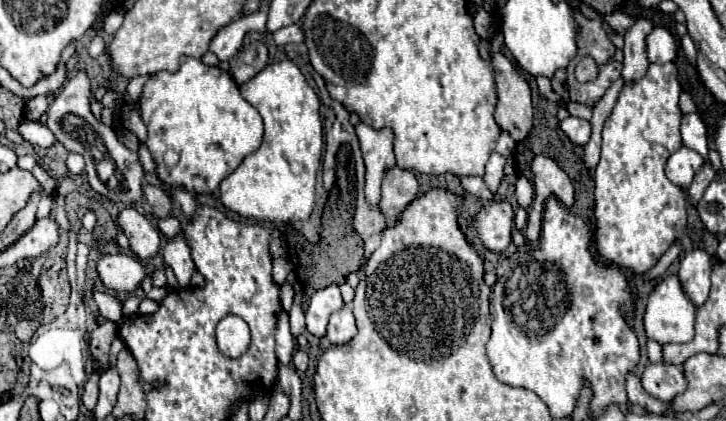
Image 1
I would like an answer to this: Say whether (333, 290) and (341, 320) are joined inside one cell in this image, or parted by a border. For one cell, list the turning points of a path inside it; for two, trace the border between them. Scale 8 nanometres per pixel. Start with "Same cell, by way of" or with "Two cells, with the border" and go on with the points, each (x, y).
Two cells, with the border (326, 336), (329, 318), (331, 317), (331, 314), (343, 308), (344, 304)

